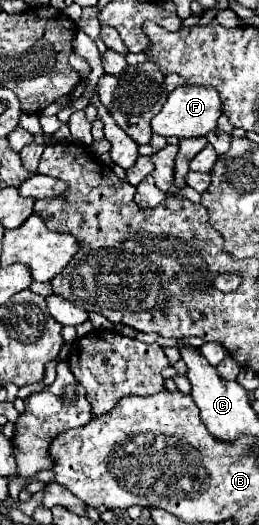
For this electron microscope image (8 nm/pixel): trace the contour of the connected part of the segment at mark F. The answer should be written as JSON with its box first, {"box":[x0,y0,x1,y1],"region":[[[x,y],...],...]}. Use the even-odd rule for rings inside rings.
{"box":[152,86,222,138],"region":[[[180,86],[170,92],[168,102],[164,104],[162,112],[154,116],[152,130],[160,136],[176,136],[176,138],[192,138],[192,136],[206,136],[210,130],[216,128],[216,122],[222,114],[222,102],[216,88],[206,86]]]}

